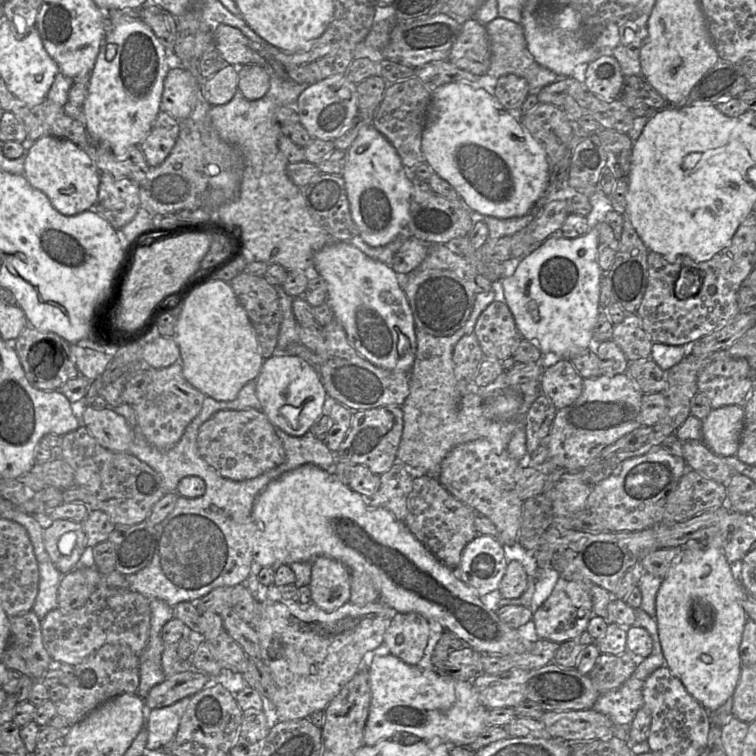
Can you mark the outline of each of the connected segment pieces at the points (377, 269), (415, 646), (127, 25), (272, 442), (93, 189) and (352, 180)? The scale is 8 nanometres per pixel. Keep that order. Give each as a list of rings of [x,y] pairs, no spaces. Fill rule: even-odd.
[[[335,241],[315,253],[313,271],[325,280],[326,302],[355,350],[380,368],[410,373],[417,347],[415,323],[392,267],[368,257],[349,241]]]
[[[397,613],[384,634],[392,655],[409,665],[421,665],[431,633],[431,623],[422,615]]]
[[[110,9],[105,12],[112,20],[112,31],[108,32],[107,36],[105,37],[105,40],[102,42],[93,70],[90,73],[88,93],[82,106],[83,123],[92,141],[108,147],[113,152],[113,154],[123,154],[131,146],[140,147],[140,144],[145,140],[145,138],[149,134],[152,124],[157,117],[157,114],[161,111],[161,100],[164,90],[165,78],[169,70],[171,68],[176,68],[177,65],[176,63],[171,63],[171,54],[169,54],[166,51],[164,46],[153,33],[152,29],[147,24],[145,24],[141,19],[131,18],[130,16],[126,15],[125,11],[122,11],[122,9]],[[109,44],[114,44],[117,46],[117,54],[110,61],[106,59],[106,49]]]
[[[255,409],[221,410],[201,425],[197,436],[200,456],[221,476],[233,481],[253,479],[285,461],[285,450],[267,416]]]
[[[42,136],[35,142],[22,143],[26,150],[25,178],[33,188],[48,197],[58,212],[65,216],[74,216],[94,208],[101,173],[83,149],[68,139],[54,136]]]
[[[372,124],[364,126],[349,147],[342,177],[351,217],[366,244],[383,246],[406,232],[413,202],[412,184],[396,149]]]

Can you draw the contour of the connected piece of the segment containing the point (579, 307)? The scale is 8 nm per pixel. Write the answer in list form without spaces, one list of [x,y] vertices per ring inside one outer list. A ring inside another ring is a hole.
[[[597,229],[588,230],[577,238],[565,238],[561,233],[552,235],[520,260],[511,276],[500,280],[505,303],[522,338],[533,342],[543,355],[554,354],[559,359],[570,359],[595,347],[593,333],[600,314],[601,277],[604,272],[598,263],[599,243]]]

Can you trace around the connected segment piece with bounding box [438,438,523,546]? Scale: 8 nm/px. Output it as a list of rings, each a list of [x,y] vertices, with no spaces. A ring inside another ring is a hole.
[[[478,438],[455,446],[443,459],[438,481],[455,498],[488,517],[498,530],[498,540],[504,546],[518,543],[523,501],[516,492],[516,472],[522,465],[504,448],[498,448],[487,438]]]

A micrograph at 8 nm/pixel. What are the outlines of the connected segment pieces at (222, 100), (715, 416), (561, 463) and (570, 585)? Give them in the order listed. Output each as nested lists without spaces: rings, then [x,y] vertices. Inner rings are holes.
[[[227,65],[202,83],[202,93],[211,106],[228,103],[238,90],[238,69]]]
[[[738,405],[712,409],[702,420],[702,441],[720,457],[736,455],[744,417],[743,407]]]
[[[626,373],[601,374],[598,377],[584,379],[580,396],[572,404],[556,411],[547,437],[549,460],[561,470],[582,470],[591,464],[605,447],[641,426],[640,412],[643,395],[637,384]]]
[[[562,577],[556,579],[550,595],[532,616],[535,632],[539,639],[563,643],[576,639],[587,629],[589,620],[593,615],[588,583],[592,582],[567,580]]]

